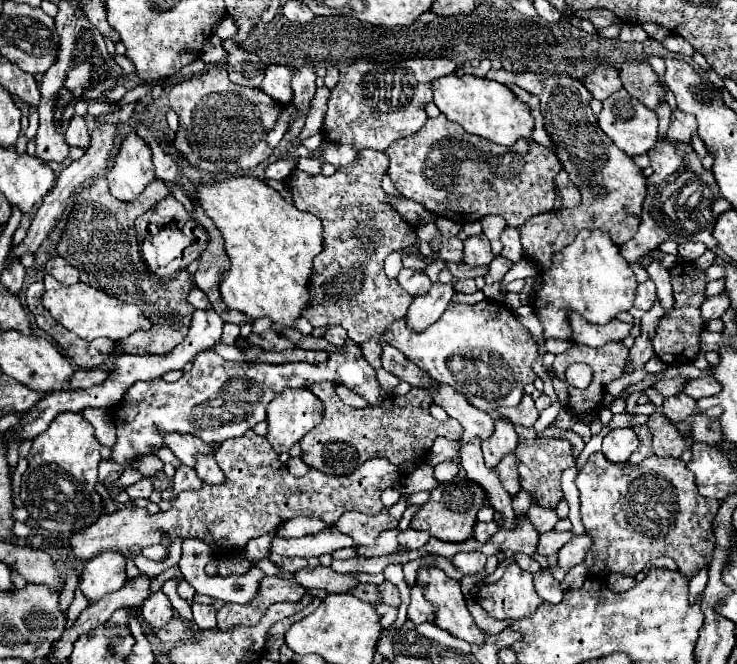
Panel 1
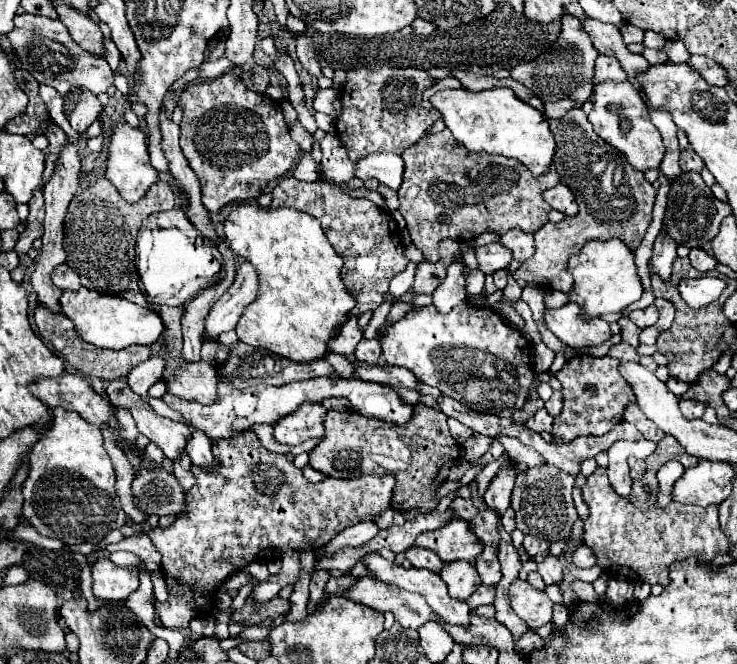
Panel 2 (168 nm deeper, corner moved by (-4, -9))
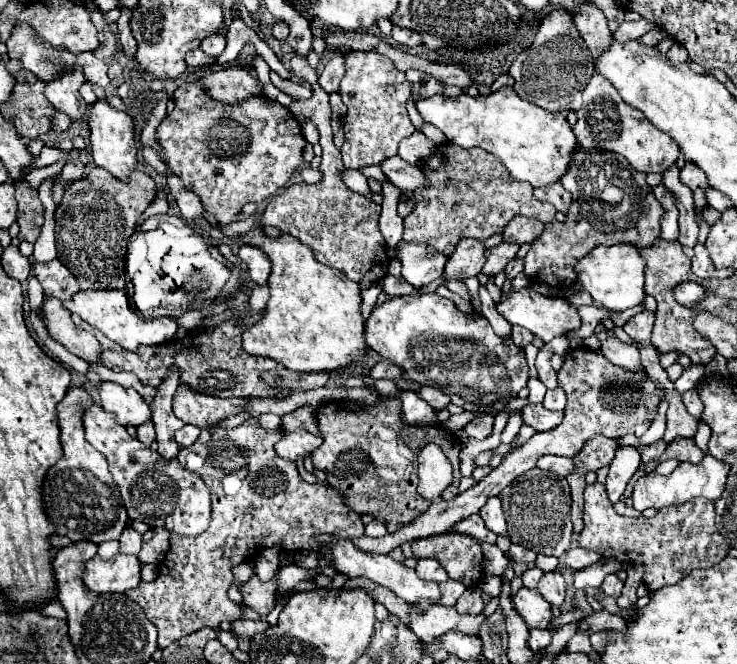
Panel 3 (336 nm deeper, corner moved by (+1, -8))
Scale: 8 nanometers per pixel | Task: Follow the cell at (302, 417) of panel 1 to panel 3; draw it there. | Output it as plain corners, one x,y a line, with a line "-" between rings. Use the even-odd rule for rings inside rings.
296,429
296,431
284,431
284,437
274,445
274,449
280,457
296,461
298,457
312,453
320,445
322,437
316,437
306,429

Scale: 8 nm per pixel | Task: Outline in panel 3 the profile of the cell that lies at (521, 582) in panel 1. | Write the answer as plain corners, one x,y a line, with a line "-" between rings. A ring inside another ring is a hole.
522,587
512,597
512,603
516,611
520,613
520,617
528,623
528,627
548,627
552,619
552,609
548,601
536,589

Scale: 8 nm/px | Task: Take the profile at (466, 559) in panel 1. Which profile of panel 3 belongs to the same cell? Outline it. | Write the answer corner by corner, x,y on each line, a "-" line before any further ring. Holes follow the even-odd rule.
448,579
444,583
440,583
440,591
442,591
442,597
440,597
440,605
446,605
446,607
454,607
458,597
466,591
466,587
460,583
460,581
454,581
454,579

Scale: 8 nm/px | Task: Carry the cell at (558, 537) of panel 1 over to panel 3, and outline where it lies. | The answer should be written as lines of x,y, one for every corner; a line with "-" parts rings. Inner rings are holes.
558,571
544,573
542,579
538,581
538,591
548,603
562,605
564,597
566,597
566,581

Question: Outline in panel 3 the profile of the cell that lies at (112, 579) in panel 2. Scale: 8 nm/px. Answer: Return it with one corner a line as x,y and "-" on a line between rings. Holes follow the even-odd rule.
96,555
86,563
84,585
92,593
124,593
138,587
140,563
134,555
116,555
112,561

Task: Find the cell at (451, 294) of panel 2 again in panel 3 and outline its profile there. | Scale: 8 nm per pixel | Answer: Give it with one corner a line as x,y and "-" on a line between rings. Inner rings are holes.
462,239
444,267
444,283
478,275
484,265
484,245
478,239

